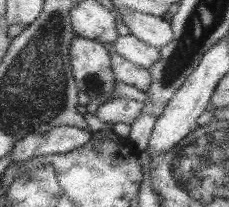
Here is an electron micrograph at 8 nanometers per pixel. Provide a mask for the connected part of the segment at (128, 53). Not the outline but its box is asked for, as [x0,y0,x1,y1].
[113,34,159,72]

